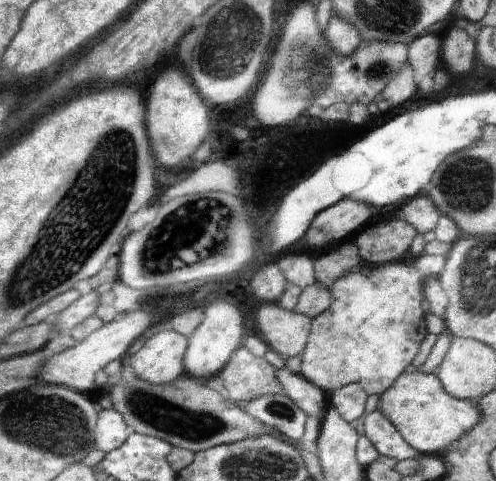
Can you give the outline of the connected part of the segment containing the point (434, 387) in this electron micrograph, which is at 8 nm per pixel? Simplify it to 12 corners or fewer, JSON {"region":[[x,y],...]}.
{"region":[[409,368],[378,411],[421,455],[443,455],[480,423],[435,373]]}

